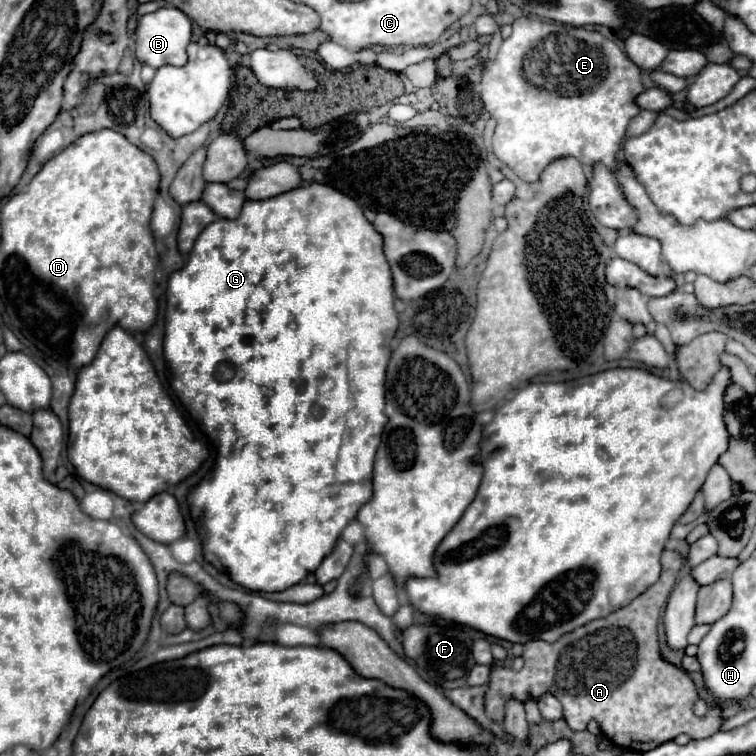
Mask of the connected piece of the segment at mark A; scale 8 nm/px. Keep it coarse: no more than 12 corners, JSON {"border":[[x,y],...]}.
{"border":[[682,563],[630,605],[494,667],[486,713],[554,693],[570,729],[594,719],[636,753],[704,739],[696,683],[660,655]]}

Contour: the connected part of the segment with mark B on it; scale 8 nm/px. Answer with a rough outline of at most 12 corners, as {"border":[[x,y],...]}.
{"border":[[176,7],[136,25],[136,59],[186,65],[190,19]]}

